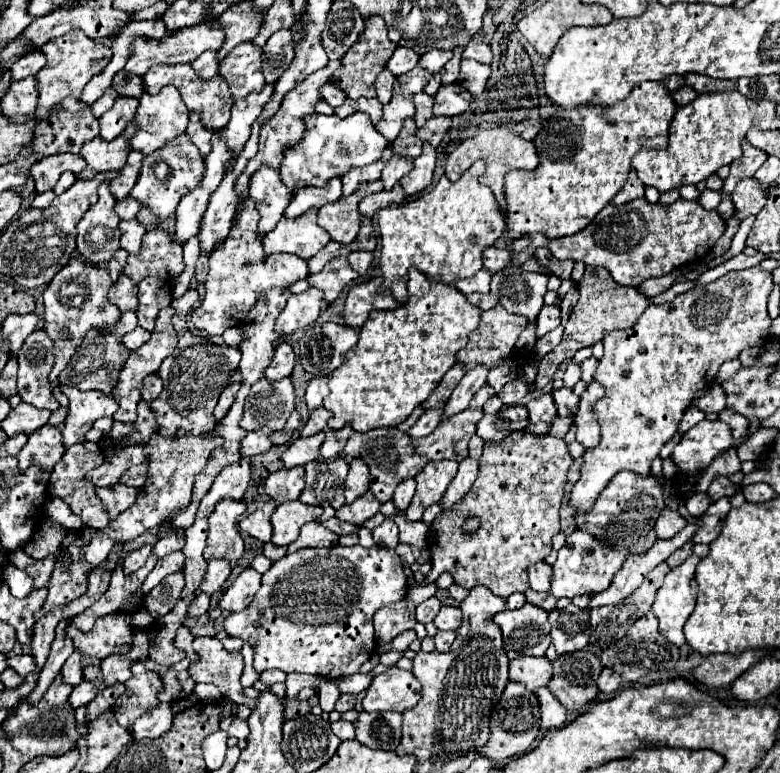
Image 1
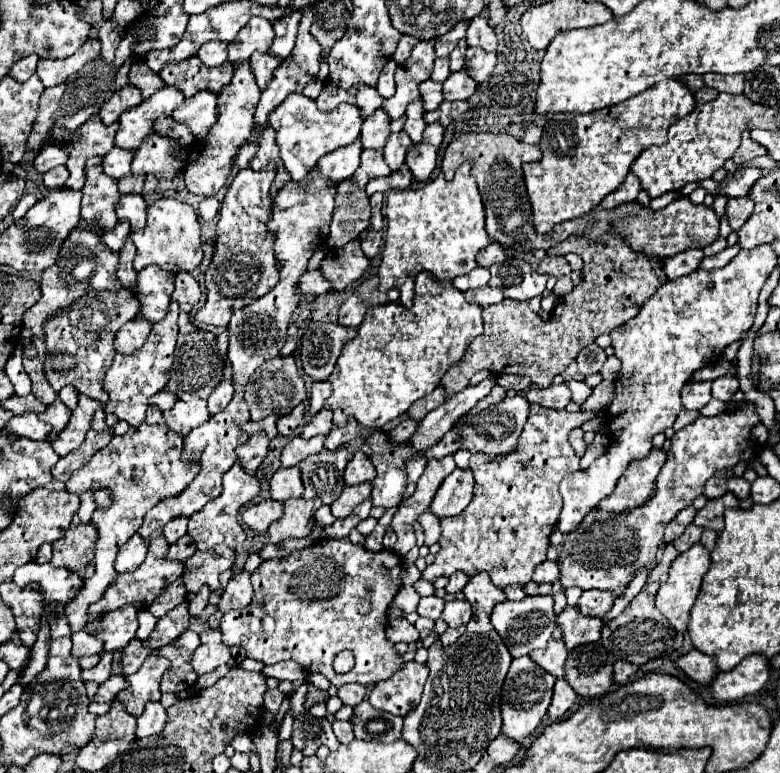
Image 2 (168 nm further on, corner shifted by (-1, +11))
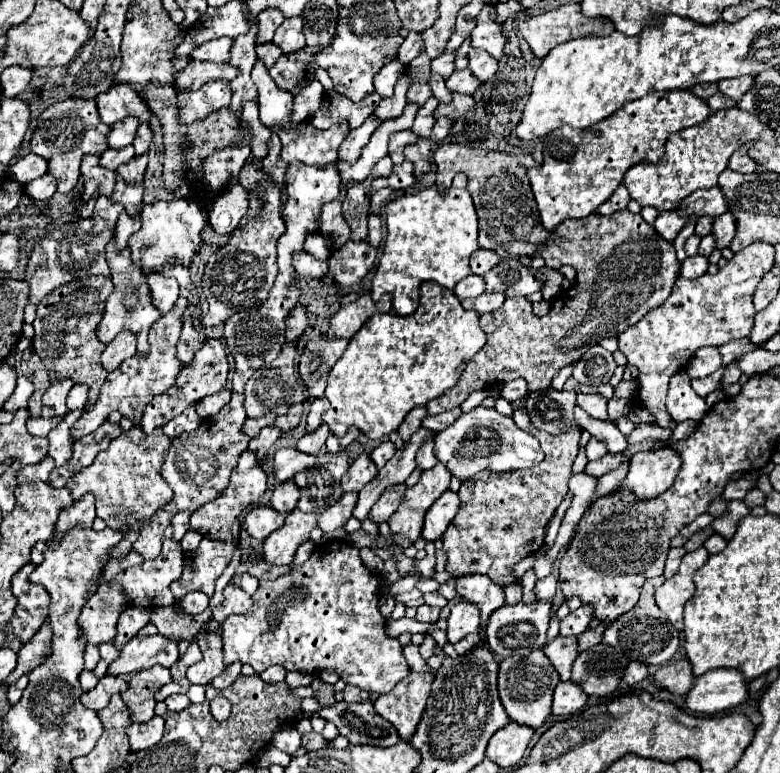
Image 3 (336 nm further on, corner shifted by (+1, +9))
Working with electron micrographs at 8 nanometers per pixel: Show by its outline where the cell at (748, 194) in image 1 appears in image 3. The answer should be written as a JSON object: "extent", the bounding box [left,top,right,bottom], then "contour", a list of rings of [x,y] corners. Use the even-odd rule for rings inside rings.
{"extent":[712,213,736,249],"contour":[[[724,213],[722,217],[716,217],[714,223],[712,223],[712,231],[714,235],[714,249],[724,249],[730,245],[734,233],[736,233],[736,225],[734,225],[734,217],[730,213]]]}

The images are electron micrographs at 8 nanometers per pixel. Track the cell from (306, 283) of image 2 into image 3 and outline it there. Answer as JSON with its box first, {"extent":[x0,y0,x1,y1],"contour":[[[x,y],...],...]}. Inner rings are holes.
{"extent":[294,251,328,277],"contour":[[[302,251],[294,253],[294,269],[302,277],[324,277],[328,273],[328,261],[316,259],[314,255]]]}

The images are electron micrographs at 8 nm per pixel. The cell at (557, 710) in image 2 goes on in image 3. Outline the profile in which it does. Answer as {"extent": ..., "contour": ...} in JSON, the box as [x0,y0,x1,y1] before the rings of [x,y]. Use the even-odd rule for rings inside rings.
{"extent":[552,683,588,717],"contour":[[[558,683],[556,691],[554,691],[554,705],[552,705],[552,715],[554,717],[566,717],[566,715],[574,715],[578,713],[588,701],[588,695],[584,695],[584,691],[572,683]]]}

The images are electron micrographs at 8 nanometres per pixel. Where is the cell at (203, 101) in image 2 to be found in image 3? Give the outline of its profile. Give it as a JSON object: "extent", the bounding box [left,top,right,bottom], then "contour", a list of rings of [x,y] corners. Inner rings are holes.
{"extent":[178,81,230,123],"contour":[[[210,81],[210,85],[202,85],[202,89],[194,93],[178,93],[180,121],[194,123],[220,107],[230,105],[230,83],[226,81]]]}

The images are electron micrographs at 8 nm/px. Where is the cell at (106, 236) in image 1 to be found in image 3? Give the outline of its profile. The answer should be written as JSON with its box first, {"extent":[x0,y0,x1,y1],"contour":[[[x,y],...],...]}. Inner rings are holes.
{"extent":[82,155,116,201],"contour":[[[86,155],[82,159],[82,177],[84,177],[84,191],[82,191],[84,201],[94,197],[96,191],[100,195],[110,197],[110,193],[114,189],[116,173],[108,171],[108,169],[102,169],[98,155]]]}

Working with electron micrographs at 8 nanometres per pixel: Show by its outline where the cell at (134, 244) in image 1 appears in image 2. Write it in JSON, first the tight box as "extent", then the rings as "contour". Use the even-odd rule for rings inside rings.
{"extent":[116,195,146,231],"contour":[[[122,195],[116,205],[120,221],[128,221],[132,231],[142,231],[146,223],[146,203],[142,195]]]}

